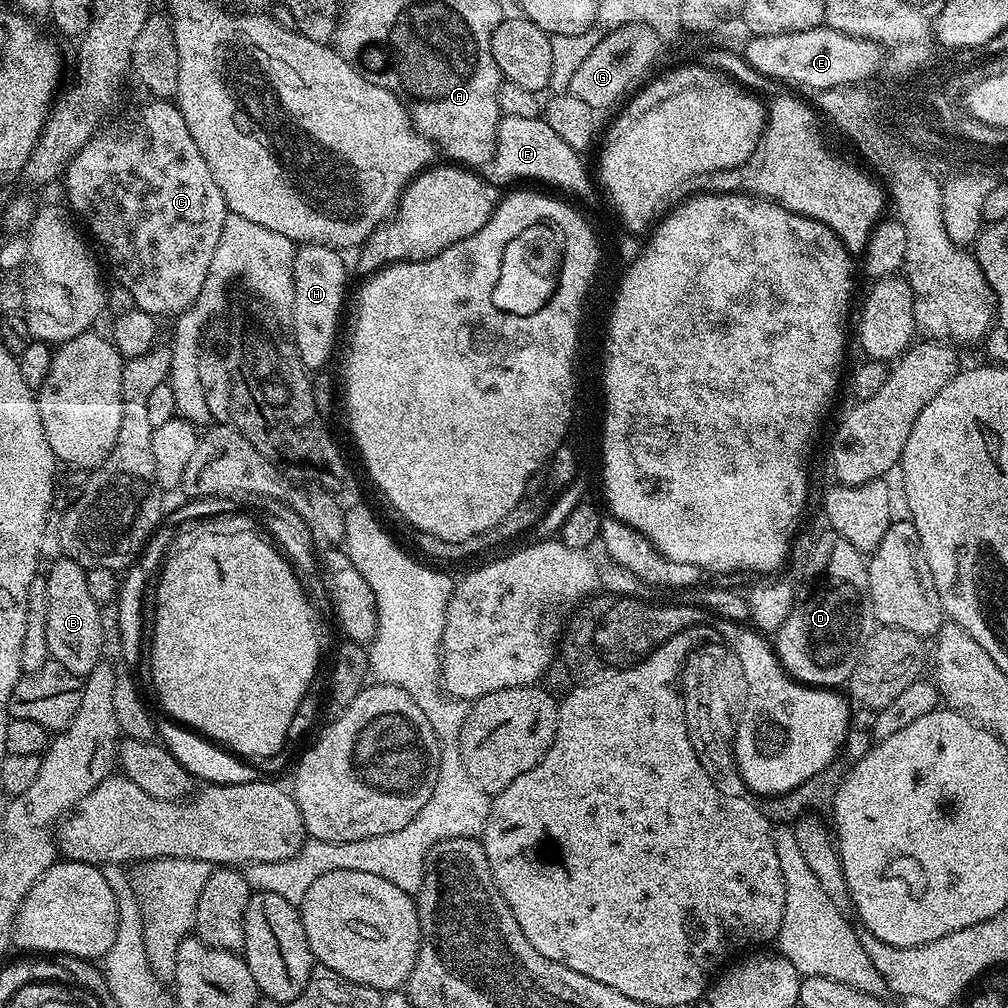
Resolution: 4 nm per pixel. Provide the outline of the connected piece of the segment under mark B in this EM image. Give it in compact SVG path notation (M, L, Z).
M59 558L46 569L46 642L48 654L70 674L81 678L88 676L96 664L101 663L104 652L104 620L100 617L101 605L94 602L90 590L86 586L86 569L78 562L67 558Z

